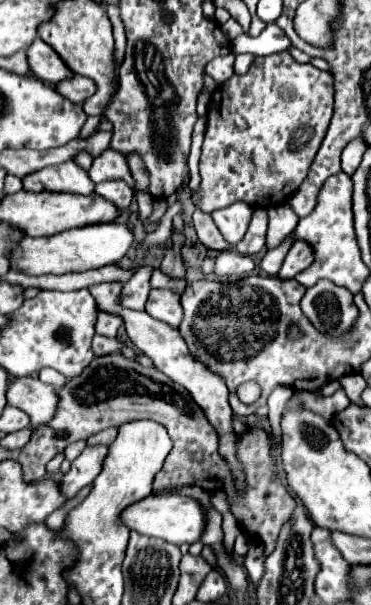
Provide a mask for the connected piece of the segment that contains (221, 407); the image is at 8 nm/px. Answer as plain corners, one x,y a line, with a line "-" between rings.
105,282
105,284
95,284
93,288
87,288
91,292
91,296
95,298
99,310
103,312
111,312
111,314
119,314
123,320
125,320
125,328
127,328
127,336
131,338
131,342
147,356
151,358
151,362
155,364
155,368
159,372
163,372
165,376
169,376
173,382
181,384
183,388
189,390
189,394
193,396
193,400
203,408
205,416
209,418
209,422
217,428
219,436
221,436
221,446
219,446
219,452
229,460
231,468
233,468
233,474
235,474
235,480
237,480
237,488
243,488
243,474
241,474
241,464
237,464
237,458
235,458
235,430
231,426
231,418
233,418
233,412
231,412
231,406
227,402
229,398
229,388
225,384
225,380
215,374
213,370
209,370
205,364
201,364
199,360
195,360
193,356
189,356
189,348
183,340
183,336
179,334
179,330
173,330
165,324
161,324
161,320
153,320
147,312
137,312
137,310
129,310
129,308
121,308
117,304
119,300
119,292
121,292
121,284
119,282

